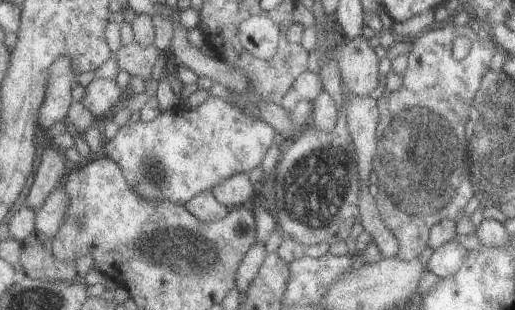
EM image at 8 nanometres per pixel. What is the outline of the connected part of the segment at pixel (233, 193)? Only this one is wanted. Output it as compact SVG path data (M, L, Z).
M248 172L233 174L220 184L213 186L210 192L213 197L228 208L245 205L245 201L253 195L253 184L249 182Z

